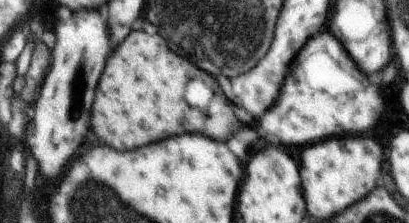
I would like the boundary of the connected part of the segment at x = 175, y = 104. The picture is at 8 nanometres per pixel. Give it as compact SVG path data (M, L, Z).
M132 31L108 57L108 63L106 63L104 73L102 73L98 87L96 87L92 113L90 113L90 127L96 133L96 137L100 137L106 145L110 145L118 151L126 151L126 149L148 145L152 141L160 141L164 137L188 133L188 131L200 131L208 137L228 141L234 135L234 131L240 131L242 123L232 113L233 107L226 103L226 99L222 103L218 103L218 111L208 111L208 109L200 111L200 109L190 107L188 101L184 101L186 83L190 79L200 75L200 77L204 77L206 83L212 85L212 89L214 89L214 79L210 79L206 73L200 73L184 57L168 51L166 45L168 43L160 35L146 35L144 31Z

